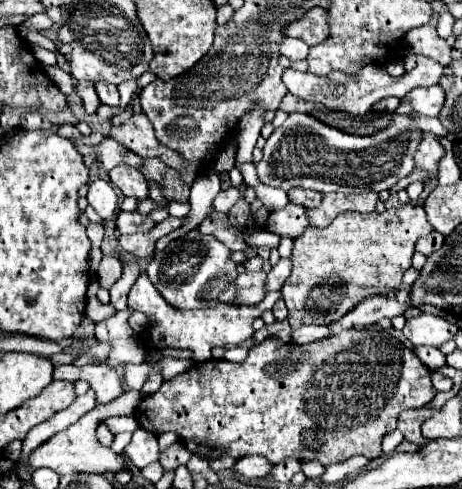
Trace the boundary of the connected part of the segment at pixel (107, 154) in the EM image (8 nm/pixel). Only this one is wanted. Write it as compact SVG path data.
M111 137L105 139L103 143L95 145L95 147L87 147L87 145L83 145L83 143L75 143L75 147L77 147L77 151L79 151L81 155L95 155L97 161L105 161L105 169L107 169L107 171L111 171L113 167L121 165L121 163L123 163L121 157L129 151L125 145L115 143L115 139L111 139Z

